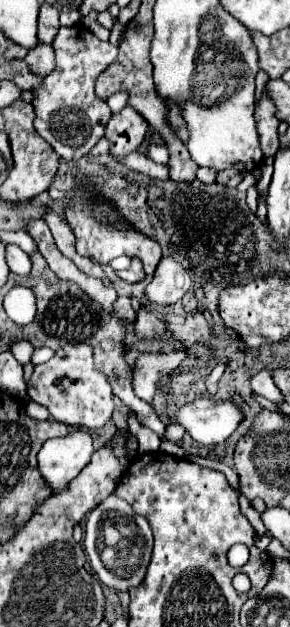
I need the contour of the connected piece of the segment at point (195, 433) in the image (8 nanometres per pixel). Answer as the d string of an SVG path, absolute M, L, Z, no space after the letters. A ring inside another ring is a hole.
M197 398L175 414L175 422L183 424L191 438L203 446L225 442L243 418L243 410L233 402L213 398Z

